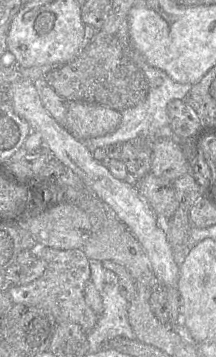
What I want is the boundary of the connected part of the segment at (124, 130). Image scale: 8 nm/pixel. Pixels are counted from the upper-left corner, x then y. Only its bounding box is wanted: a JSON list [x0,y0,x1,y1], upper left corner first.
[85,50,194,150]

